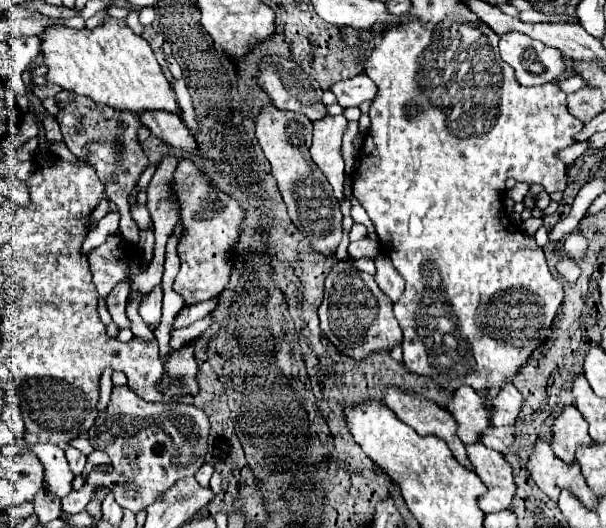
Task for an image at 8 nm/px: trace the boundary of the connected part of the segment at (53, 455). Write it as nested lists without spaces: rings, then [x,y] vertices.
[[[36,444],[36,446],[30,446],[30,450],[44,464],[44,478],[48,492],[58,498],[68,496],[72,492],[74,474],[68,468],[64,450],[60,446],[52,446],[52,444]]]

